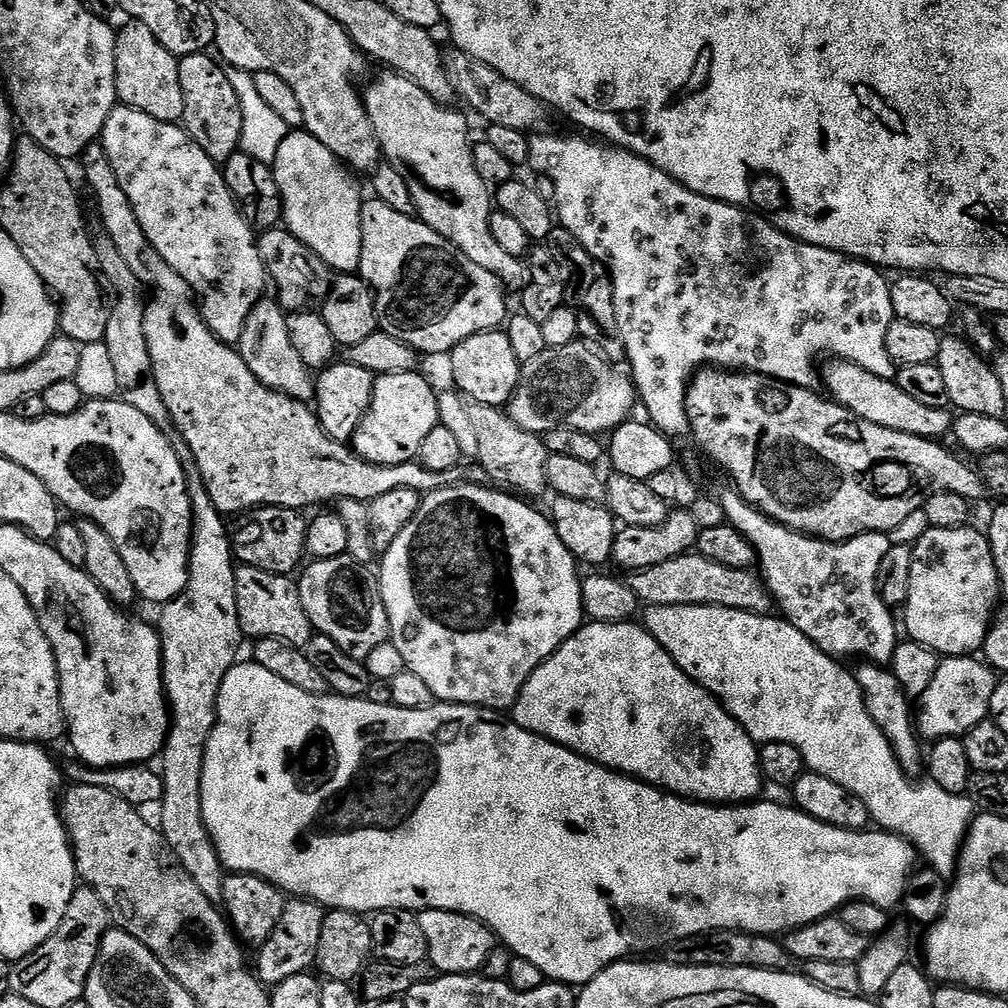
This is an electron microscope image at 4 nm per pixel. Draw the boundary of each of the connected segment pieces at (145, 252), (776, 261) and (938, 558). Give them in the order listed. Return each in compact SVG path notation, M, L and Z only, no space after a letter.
M103 143L91 144L84 151L82 163L84 180L96 199L96 212L104 227L101 228L103 235L108 236L114 246L118 246L122 258L126 258L130 270L138 274L140 283L146 289L146 346L150 346L150 358L154 362L154 382L158 382L162 402L166 402L166 410L170 410L175 431L179 439L185 440L190 446L190 452L194 454L194 467L202 474L210 500L221 514L232 518L249 512L251 508L308 510L311 504L324 504L327 500L367 502L378 498L378 494L387 494L402 486L406 486L406 490L427 494L465 481L470 484L489 483L486 470L479 466L468 469L461 466L454 470L435 472L426 470L416 460L398 466L371 464L363 460L347 443L330 438L330 434L322 430L315 411L305 401L292 400L286 394L267 388L254 376L250 366L242 362L239 351L231 344L222 343L208 329L191 286L176 273L170 262L166 262L166 258L162 258L162 254L158 254L158 250L154 250L154 246L150 246L150 238L146 238L146 230L142 230L138 217L134 214L134 206L130 206L130 198L126 198L126 190L122 190L122 182L118 182L114 166L110 166Z
M540 130L528 136L530 146L528 164L537 177L545 176L553 182L556 195L554 212L562 227L570 230L570 234L574 234L574 238L582 242L584 249L592 255L593 261L600 263L601 260L608 267L605 269L607 275L612 277L611 296L614 298L614 314L618 318L618 334L622 334L624 355L626 364L629 364L627 367L630 369L632 383L636 386L639 403L642 408L644 404L645 410L648 411L647 419L662 435L669 438L689 435L688 411L684 399L693 375L709 366L725 370L757 372L759 376L769 376L771 380L783 380L786 384L810 389L815 389L821 383L822 376L818 371L818 361L821 358L854 362L862 366L862 370L868 370L870 374L878 374L878 378L891 380L895 377L898 365L886 351L886 330L890 330L896 315L894 306L890 302L889 277L884 277L887 275L877 265L845 256L844 253L829 248L795 240L773 226L763 216L747 208L723 204L721 200L711 200L702 194L690 191L685 184L679 184L673 176L668 176L661 168L655 168L649 160L644 160L623 148L605 146L584 134L559 136L556 132L544 131Z
M972 526L963 528L929 528L926 534L922 534L922 538L912 548L912 569L910 570L910 590L908 591L908 600L902 605L902 613L904 612L904 620L902 616L902 624L908 627L907 639L914 643L921 644L922 647L930 649L930 651L939 654L941 657L950 656L966 656L976 654L984 647L984 640L988 636L989 627L994 619L994 613L998 607L1000 600L1000 579L998 578L998 570L994 562L994 554L992 547L988 541L987 535L983 531L975 532Z

